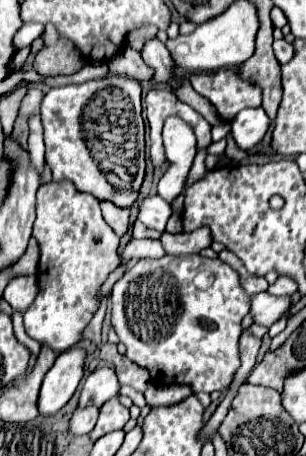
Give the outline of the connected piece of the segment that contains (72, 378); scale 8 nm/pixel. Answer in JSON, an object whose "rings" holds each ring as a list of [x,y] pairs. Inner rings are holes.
{"rings":[[[80,348],[66,350],[56,358],[54,366],[46,372],[40,388],[38,398],[40,416],[56,414],[72,398],[84,374],[84,358],[86,354]]]}

